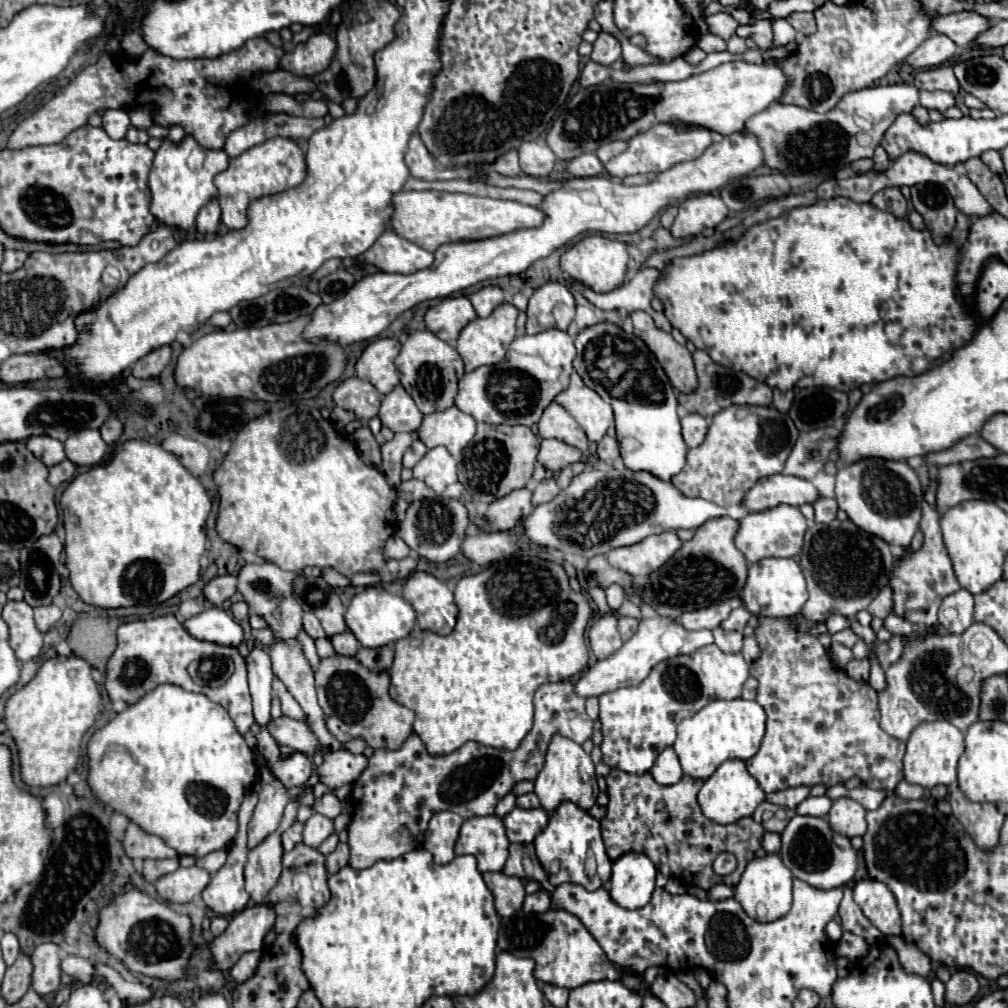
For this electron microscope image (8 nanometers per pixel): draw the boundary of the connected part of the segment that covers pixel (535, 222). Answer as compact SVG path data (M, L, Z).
M400 192L396 194L396 218L392 218L392 230L402 238L418 244L420 248L434 252L442 244L484 240L492 236L510 234L522 228L536 228L544 222L546 214L528 204L514 200L496 200L470 194L450 194L450 192Z

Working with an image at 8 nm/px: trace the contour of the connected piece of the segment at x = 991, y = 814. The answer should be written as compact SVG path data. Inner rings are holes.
M958 788L948 794L948 802L952 806L952 814L958 818L980 850L990 852L998 846L1000 828L1006 816L1000 814L994 804L972 802Z

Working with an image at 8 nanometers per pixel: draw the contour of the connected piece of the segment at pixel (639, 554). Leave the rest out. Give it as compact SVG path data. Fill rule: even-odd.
M668 530L644 538L644 542L622 546L606 554L610 566L630 574L630 576L648 576L652 570L660 568L672 554L682 546L676 532Z

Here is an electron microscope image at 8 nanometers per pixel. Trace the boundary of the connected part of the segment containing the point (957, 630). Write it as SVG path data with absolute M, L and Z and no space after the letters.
M958 590L944 598L938 612L938 624L950 634L962 634L972 624L974 596L968 590Z

